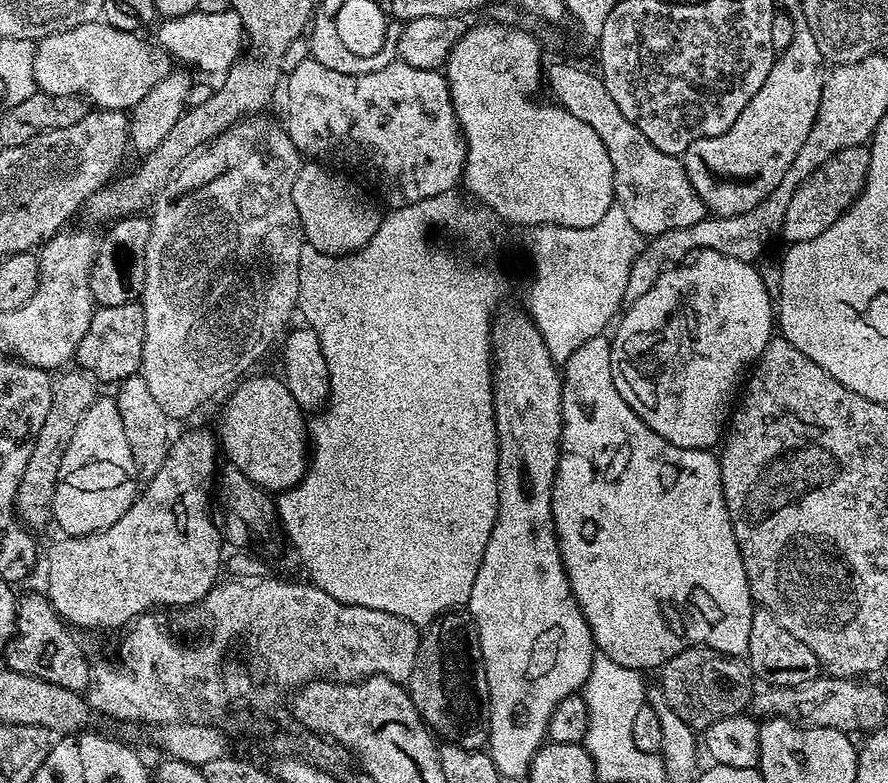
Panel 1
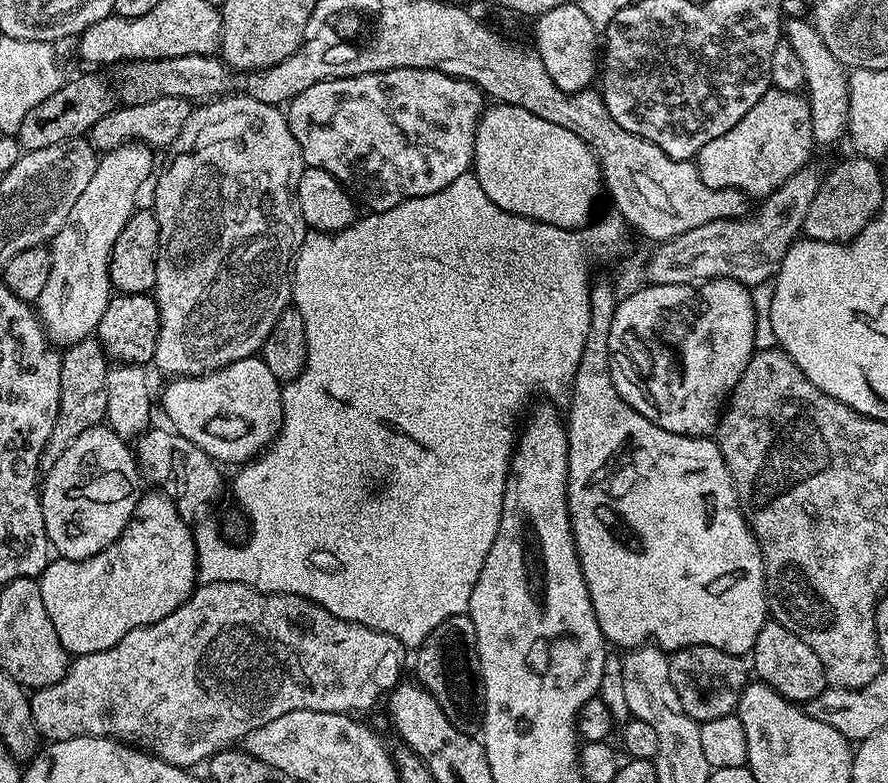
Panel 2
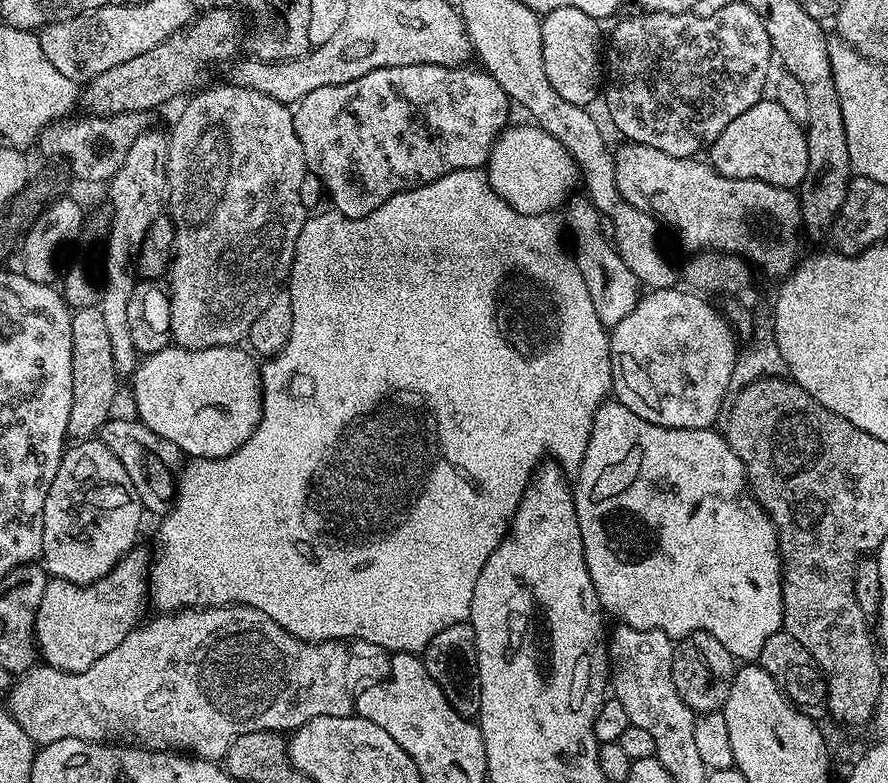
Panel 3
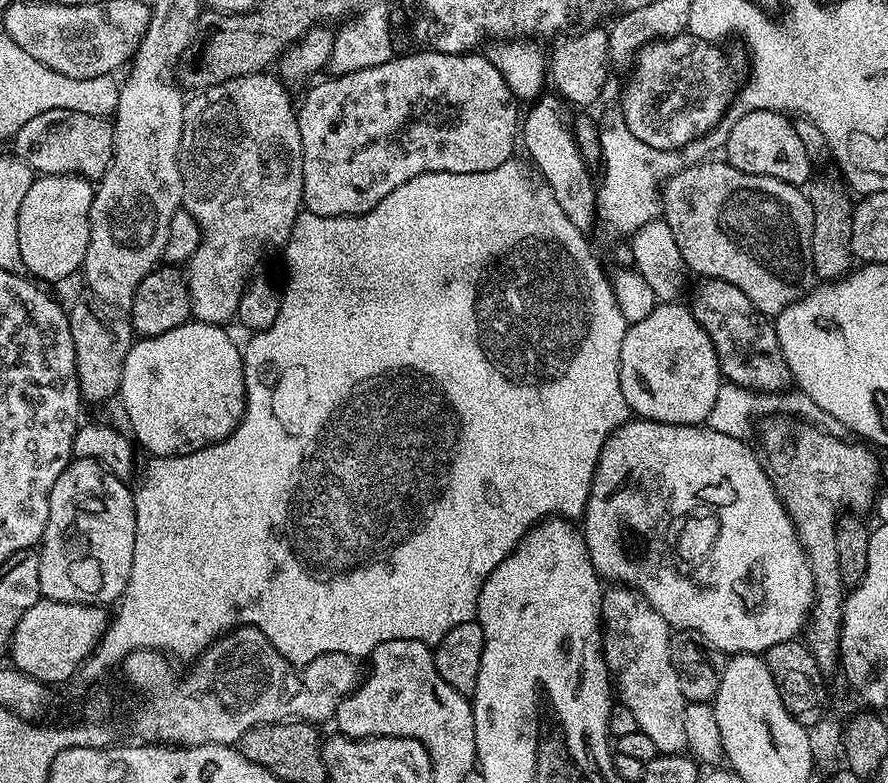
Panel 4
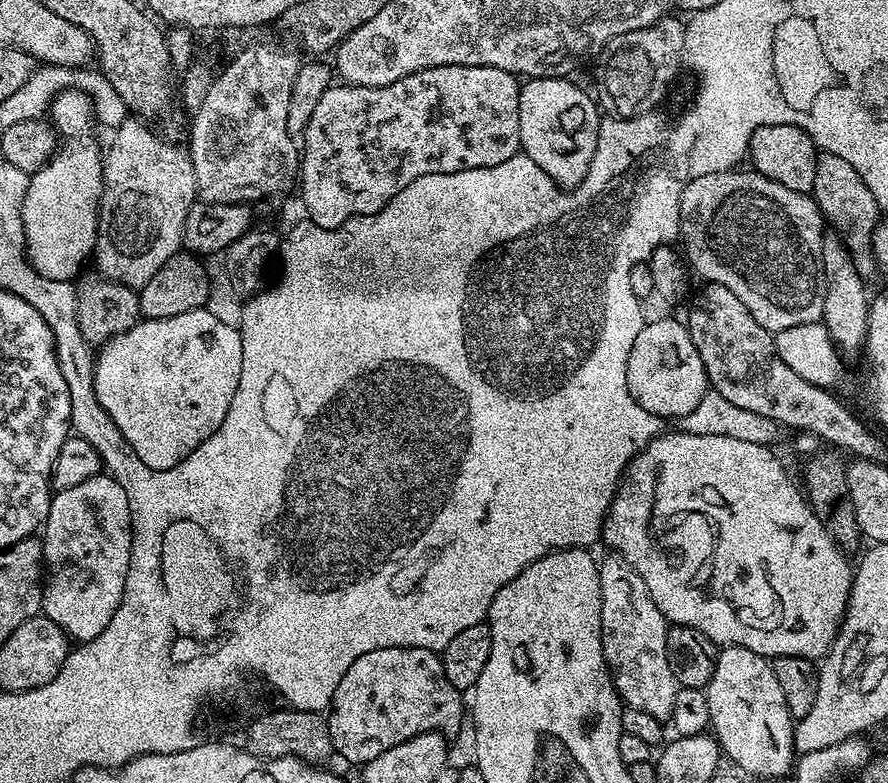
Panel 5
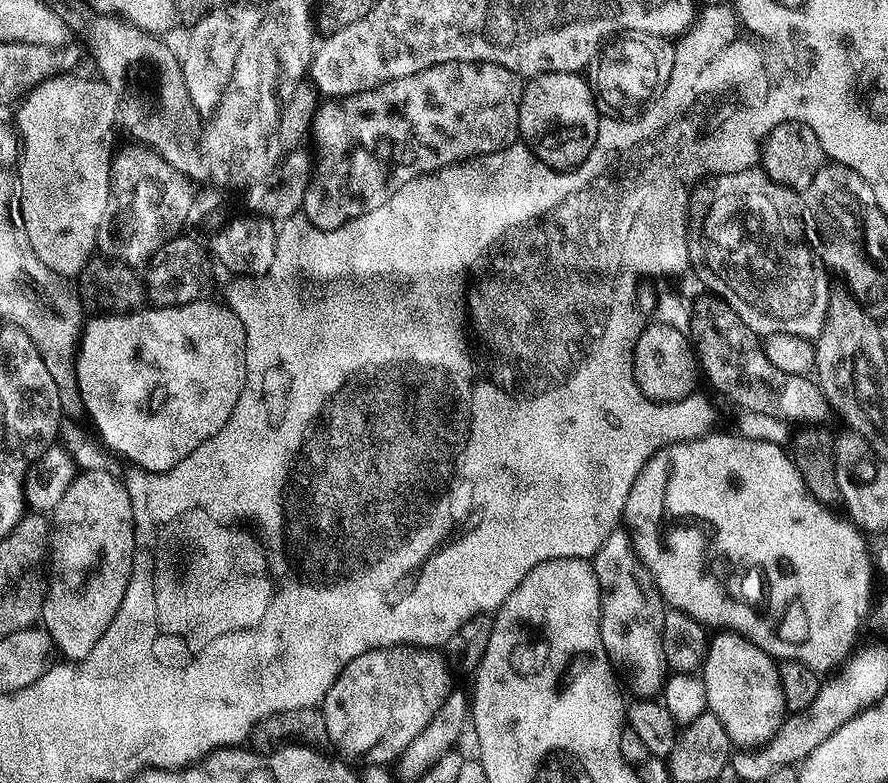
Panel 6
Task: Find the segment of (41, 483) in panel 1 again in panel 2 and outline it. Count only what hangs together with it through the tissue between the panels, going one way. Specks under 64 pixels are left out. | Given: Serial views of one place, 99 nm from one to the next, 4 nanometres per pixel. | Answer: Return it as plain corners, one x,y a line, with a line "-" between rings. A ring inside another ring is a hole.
89,338
77,344
69,344
63,349
60,358
58,418
54,418
54,430
50,430
50,438
46,442
40,459
41,469
52,468
54,462
58,462
58,458
62,458
62,454
66,450
70,450
74,438
86,434
86,430
97,427
107,417
106,374
109,367
109,357
100,341
95,338

